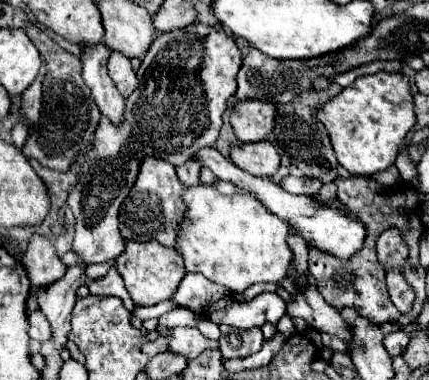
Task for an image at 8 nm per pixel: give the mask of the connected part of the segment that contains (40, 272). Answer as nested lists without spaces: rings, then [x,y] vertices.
[[[33,235],[23,253],[23,265],[33,285],[51,285],[65,275],[65,265],[45,235]]]

